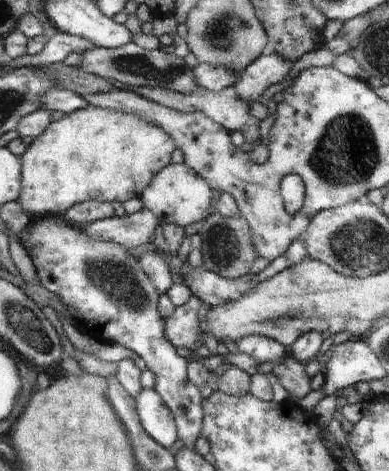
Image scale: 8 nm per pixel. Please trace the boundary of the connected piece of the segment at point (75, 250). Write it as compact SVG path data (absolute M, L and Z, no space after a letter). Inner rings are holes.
M45 216L31 220L28 226L27 229L25 227L20 231L18 239L33 261L42 286L54 293L65 306L74 308L80 320L95 323L95 327L98 327L93 332L95 337L101 341L117 343L129 351L135 351L141 359L144 359L146 367L156 377L154 390L161 396L175 418L178 439L182 439L189 449L195 450L195 441L201 441L201 437L204 437L205 393L201 393L201 388L189 379L189 373L187 373L189 360L182 357L181 353L177 353L176 347L166 336L165 321L157 311L159 292L145 273L139 258L135 257L132 250L126 249L117 242L88 236L80 227L69 225L59 216Z

